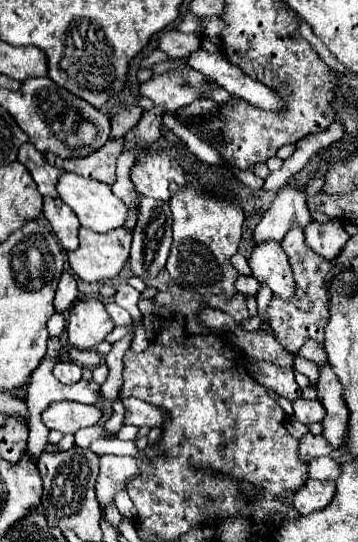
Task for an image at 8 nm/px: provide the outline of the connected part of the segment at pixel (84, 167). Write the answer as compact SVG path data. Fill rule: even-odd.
M123 138L119 140L109 140L103 148L99 148L97 152L85 156L85 158L59 158L51 152L45 152L45 158L49 164L59 166L61 170L67 172L75 172L79 176L85 178L93 178L105 184L113 184L115 182L115 160L123 150Z

